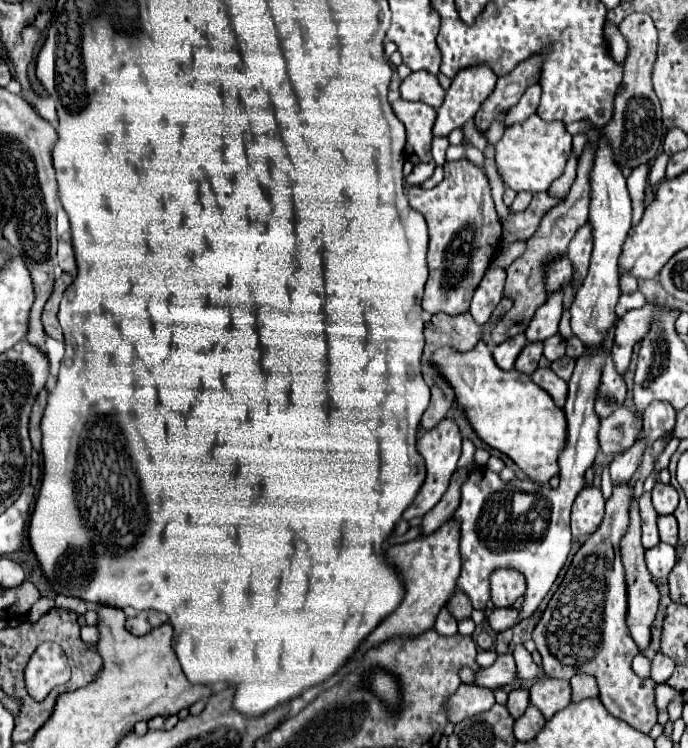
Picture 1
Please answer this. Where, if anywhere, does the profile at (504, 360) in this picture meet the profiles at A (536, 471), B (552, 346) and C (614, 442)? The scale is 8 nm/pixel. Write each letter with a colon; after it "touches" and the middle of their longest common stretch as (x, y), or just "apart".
A: touches (496, 362)
B: apart
C: apart

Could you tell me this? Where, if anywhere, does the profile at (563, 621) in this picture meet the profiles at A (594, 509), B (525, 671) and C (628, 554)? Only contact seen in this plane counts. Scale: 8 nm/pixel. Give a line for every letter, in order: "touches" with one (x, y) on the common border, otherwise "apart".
A: touches (600, 522)
B: touches (543, 670)
C: touches (626, 582)

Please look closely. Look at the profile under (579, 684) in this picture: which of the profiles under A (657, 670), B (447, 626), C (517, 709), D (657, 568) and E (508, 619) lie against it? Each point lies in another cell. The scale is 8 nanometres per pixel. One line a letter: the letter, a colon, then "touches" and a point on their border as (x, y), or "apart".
A: apart
B: apart
C: apart
D: apart
E: apart

